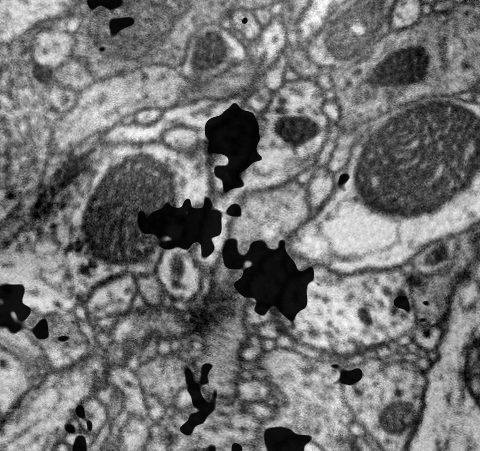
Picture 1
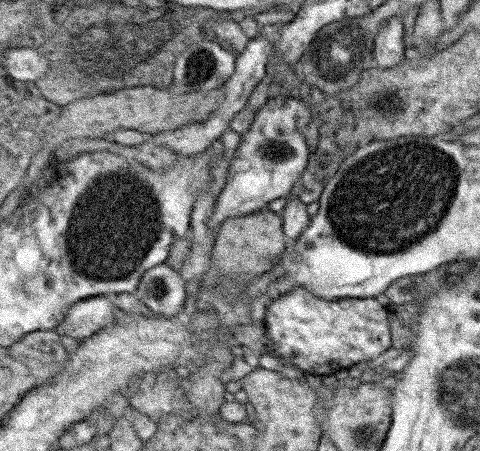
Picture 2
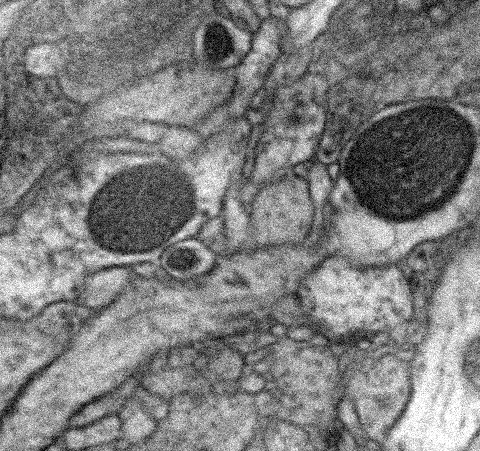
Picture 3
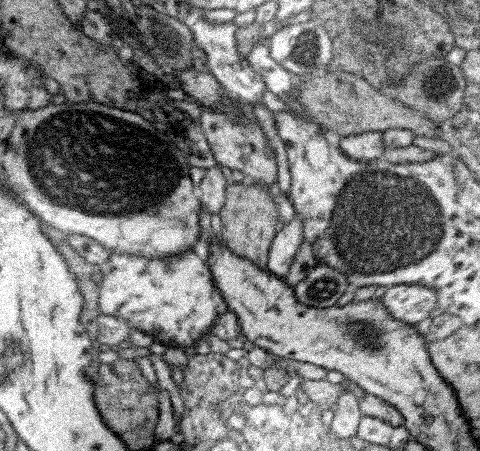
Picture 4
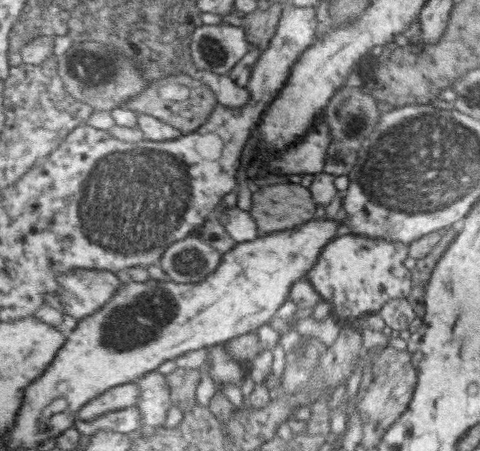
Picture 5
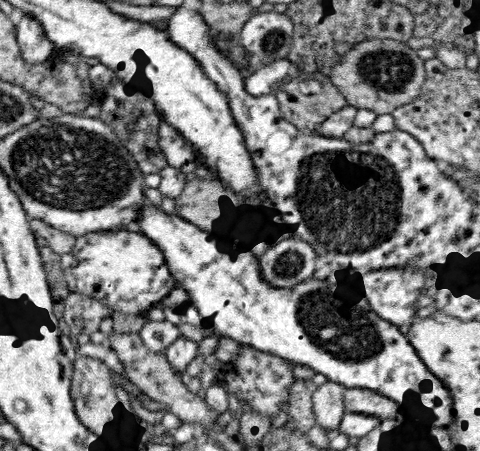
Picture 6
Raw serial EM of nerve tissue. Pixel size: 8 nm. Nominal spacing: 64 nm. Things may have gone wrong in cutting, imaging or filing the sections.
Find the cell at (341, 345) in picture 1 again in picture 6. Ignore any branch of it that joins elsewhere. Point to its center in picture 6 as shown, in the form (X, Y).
(120, 266)

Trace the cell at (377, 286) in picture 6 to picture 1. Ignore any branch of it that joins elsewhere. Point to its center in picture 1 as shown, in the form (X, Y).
(115, 298)

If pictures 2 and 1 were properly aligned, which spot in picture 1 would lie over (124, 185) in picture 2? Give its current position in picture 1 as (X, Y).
(138, 165)

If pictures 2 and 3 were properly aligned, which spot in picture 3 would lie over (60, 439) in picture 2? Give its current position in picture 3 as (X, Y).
(67, 420)

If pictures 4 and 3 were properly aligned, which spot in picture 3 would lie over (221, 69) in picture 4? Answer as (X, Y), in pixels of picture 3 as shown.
(301, 57)

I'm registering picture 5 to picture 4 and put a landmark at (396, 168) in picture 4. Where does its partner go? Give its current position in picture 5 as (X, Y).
(130, 146)

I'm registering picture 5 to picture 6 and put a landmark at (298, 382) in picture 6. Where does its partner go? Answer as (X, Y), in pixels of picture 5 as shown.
(186, 370)

